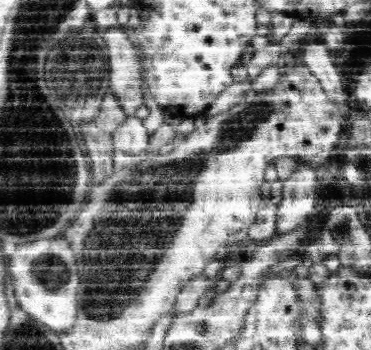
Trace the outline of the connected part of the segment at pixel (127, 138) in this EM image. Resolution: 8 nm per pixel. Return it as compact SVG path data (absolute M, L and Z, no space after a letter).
M136 116L126 117L111 137L115 139L115 149L121 149L125 154L141 155L149 149L150 137L142 120Z

